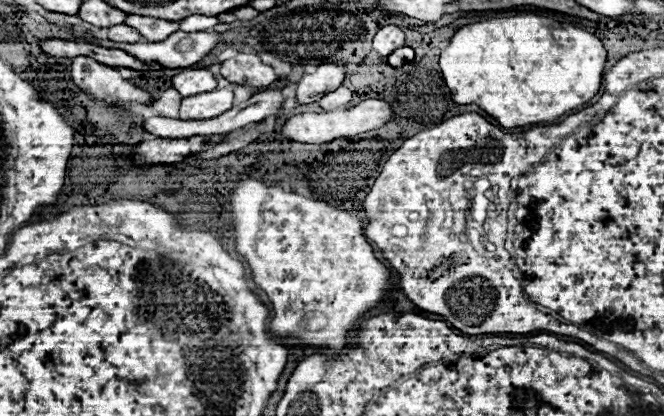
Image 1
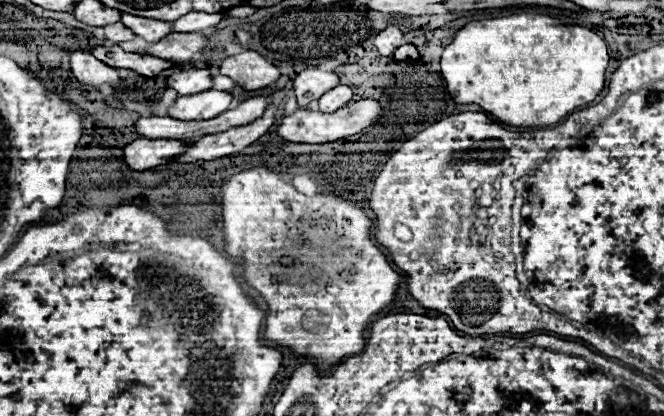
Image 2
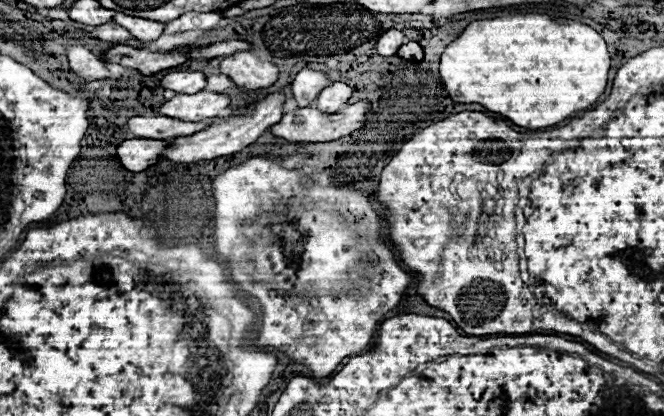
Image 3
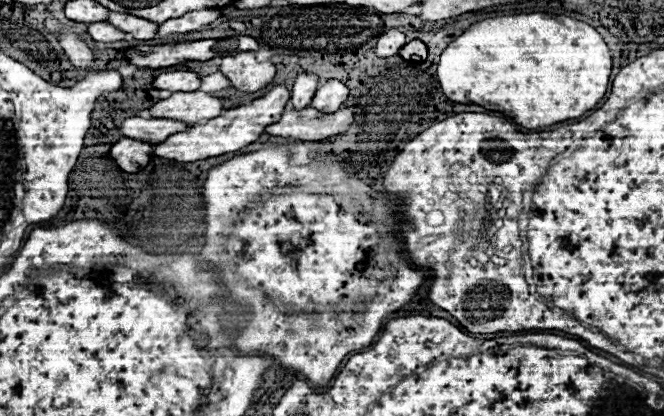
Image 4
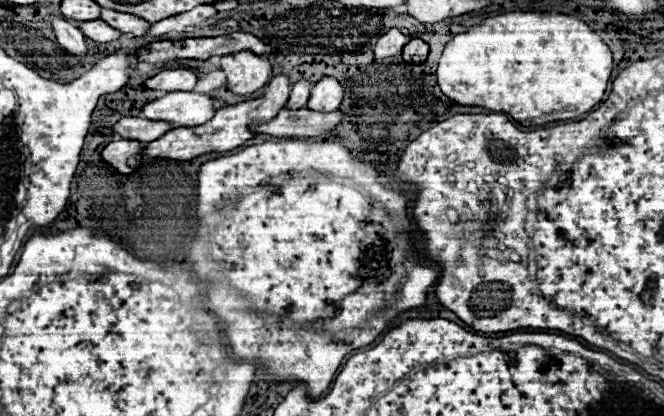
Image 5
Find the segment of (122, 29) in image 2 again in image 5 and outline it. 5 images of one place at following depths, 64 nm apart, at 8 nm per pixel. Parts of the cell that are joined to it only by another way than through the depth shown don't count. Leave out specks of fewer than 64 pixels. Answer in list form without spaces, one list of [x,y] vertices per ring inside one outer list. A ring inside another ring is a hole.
[[[88,20],[88,22],[82,22],[80,24],[80,30],[86,38],[98,42],[98,44],[106,44],[106,42],[112,42],[112,40],[118,40],[120,32],[116,28],[110,28],[106,22],[102,20]]]

